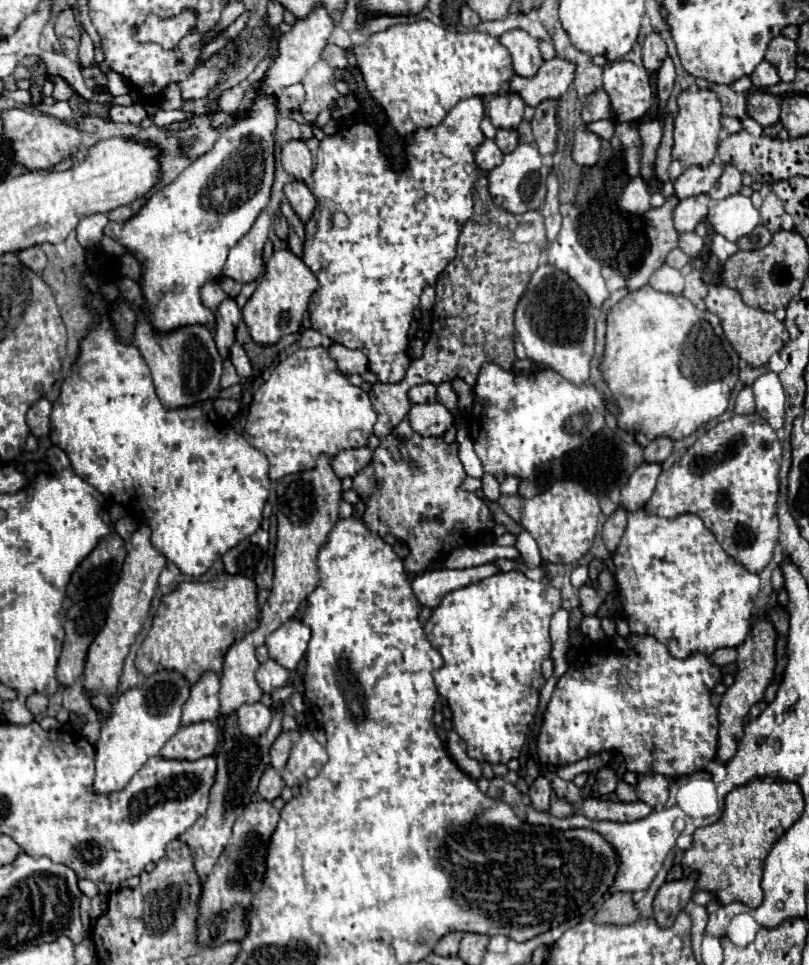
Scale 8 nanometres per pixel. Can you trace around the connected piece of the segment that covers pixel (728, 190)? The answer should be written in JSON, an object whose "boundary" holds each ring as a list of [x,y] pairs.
{"boundary":[[[726,164],[726,172],[720,176],[718,184],[710,190],[710,198],[722,200],[726,196],[738,194],[740,188],[742,188],[742,172],[738,168],[734,168],[732,164]]]}

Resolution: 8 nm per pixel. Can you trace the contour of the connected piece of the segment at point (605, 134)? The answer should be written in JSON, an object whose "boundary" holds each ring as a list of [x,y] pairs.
{"boundary":[[[612,120],[592,122],[592,124],[588,124],[588,128],[590,128],[592,132],[598,132],[598,136],[600,136],[602,140],[610,140],[612,134],[614,134],[614,122],[612,122]]]}

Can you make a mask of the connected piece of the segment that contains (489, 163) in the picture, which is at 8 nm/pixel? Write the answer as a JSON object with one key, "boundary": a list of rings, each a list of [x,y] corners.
{"boundary":[[[484,140],[482,146],[476,150],[476,164],[482,170],[492,170],[498,164],[502,164],[502,152],[500,148],[494,144],[494,140]]]}

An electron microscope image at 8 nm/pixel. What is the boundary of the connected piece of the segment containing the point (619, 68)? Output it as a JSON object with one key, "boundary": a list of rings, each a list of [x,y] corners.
{"boundary":[[[616,60],[604,68],[604,90],[610,96],[616,122],[636,122],[652,106],[650,76],[630,60]]]}

